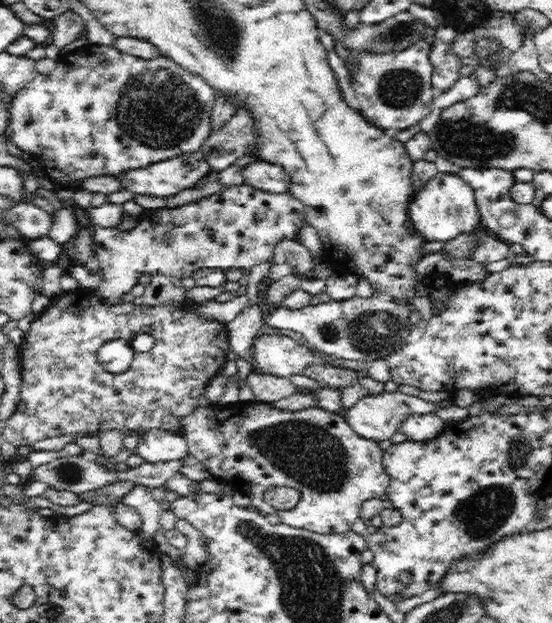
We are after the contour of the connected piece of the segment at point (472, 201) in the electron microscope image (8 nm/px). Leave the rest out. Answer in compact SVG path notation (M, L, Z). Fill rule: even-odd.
M436 173L428 181L422 183L412 200L412 219L414 227L429 241L447 242L456 236L472 232L478 226L483 228L482 209L476 199L476 189L468 184L459 174Z

